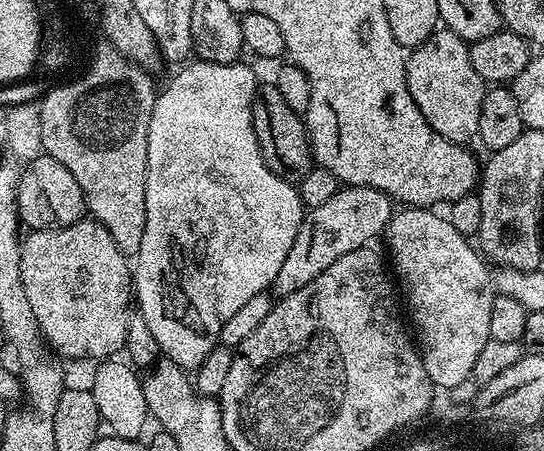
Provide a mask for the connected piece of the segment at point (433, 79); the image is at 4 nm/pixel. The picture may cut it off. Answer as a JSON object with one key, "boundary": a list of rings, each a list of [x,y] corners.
{"boundary":[[[436,29],[420,47],[414,48],[406,56],[407,84],[421,117],[454,143],[470,144],[478,136],[481,121],[481,101],[485,84],[469,61],[469,44],[457,33],[446,29]]]}

